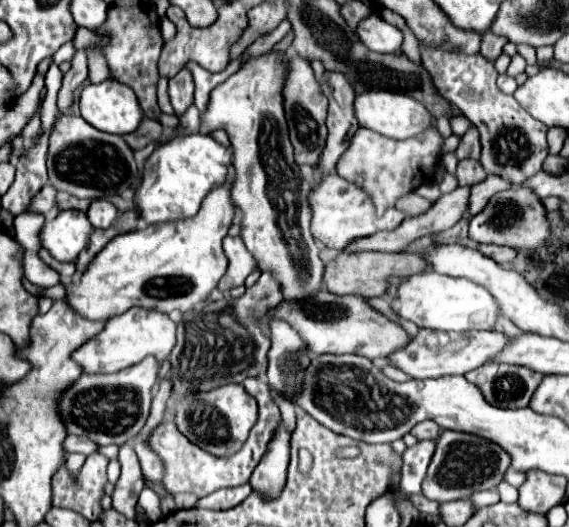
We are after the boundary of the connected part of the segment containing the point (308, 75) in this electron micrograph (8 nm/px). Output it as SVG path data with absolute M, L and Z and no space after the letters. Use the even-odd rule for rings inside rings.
M291 55L287 61L287 83L285 83L285 115L289 123L289 135L291 143L295 147L295 161L297 165L311 165L315 167L321 159L321 153L325 149L327 141L327 127L325 127L325 117L327 117L327 97L319 89L319 83L315 81L313 69L307 59L299 55Z

